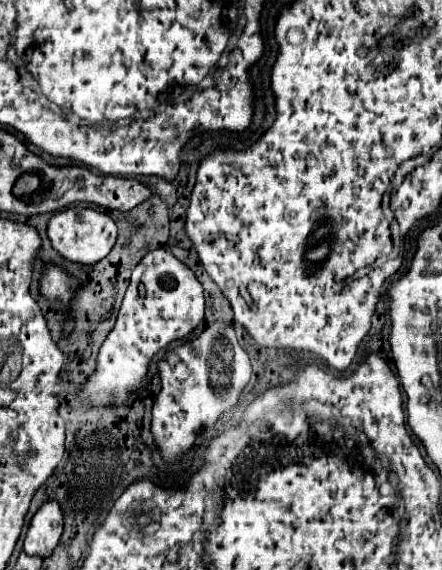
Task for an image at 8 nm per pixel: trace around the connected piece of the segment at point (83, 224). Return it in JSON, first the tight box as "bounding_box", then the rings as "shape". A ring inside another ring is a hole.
{"bounding_box":[47,207,117,265],"shape":[[[69,207],[63,211],[57,211],[49,223],[47,223],[47,237],[51,239],[51,245],[55,251],[59,251],[67,261],[93,265],[109,255],[109,251],[115,245],[117,239],[117,225],[115,221],[101,211],[89,209],[89,207]]]}

